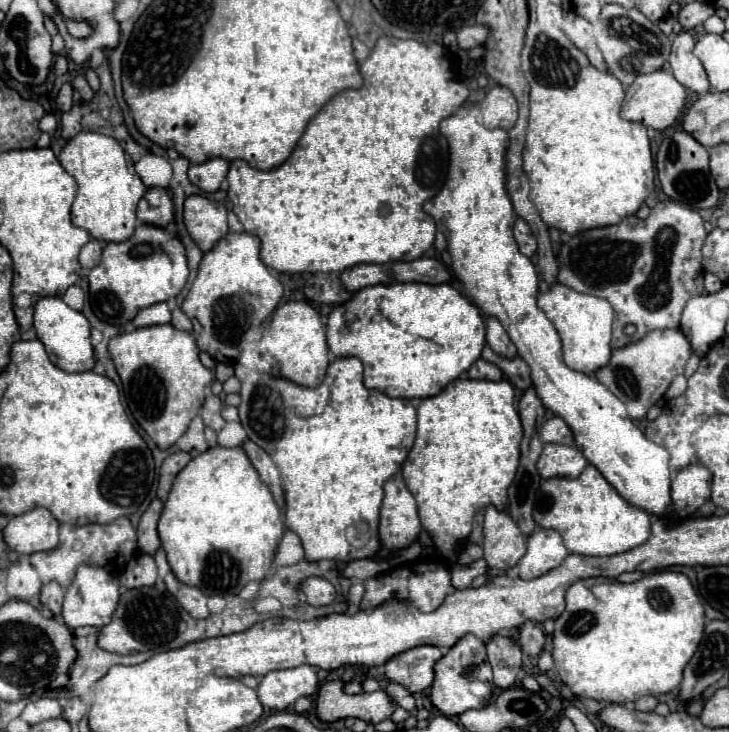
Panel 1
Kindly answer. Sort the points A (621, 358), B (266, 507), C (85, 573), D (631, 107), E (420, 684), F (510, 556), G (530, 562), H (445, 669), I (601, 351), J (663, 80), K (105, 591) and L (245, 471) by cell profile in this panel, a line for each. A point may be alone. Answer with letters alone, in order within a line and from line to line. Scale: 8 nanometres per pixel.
A
B L
C K
D J
E
F
G
H
I

